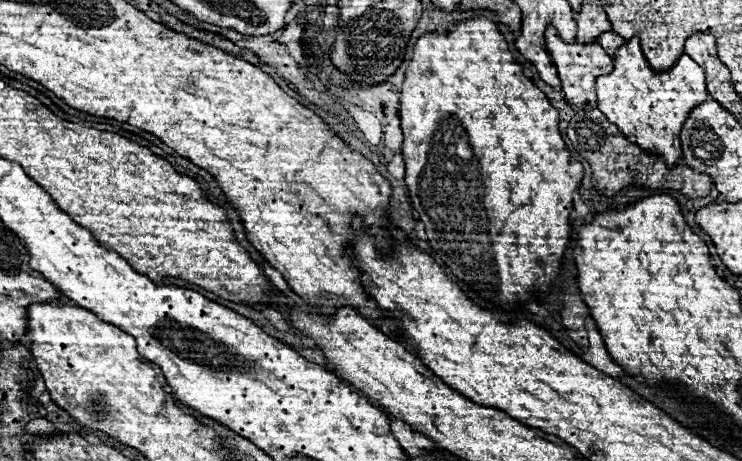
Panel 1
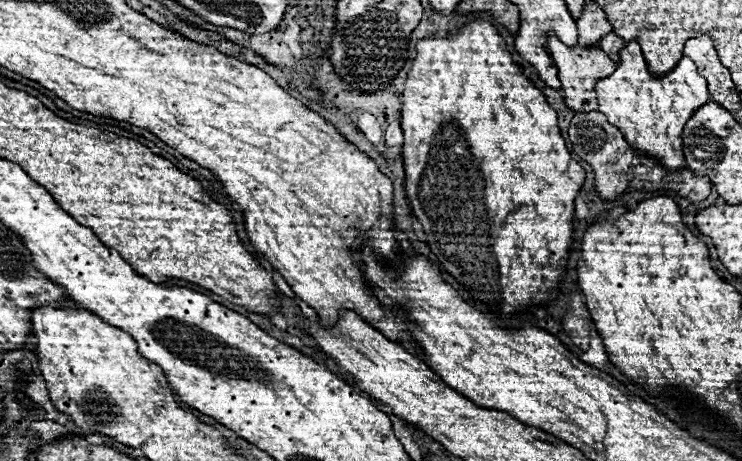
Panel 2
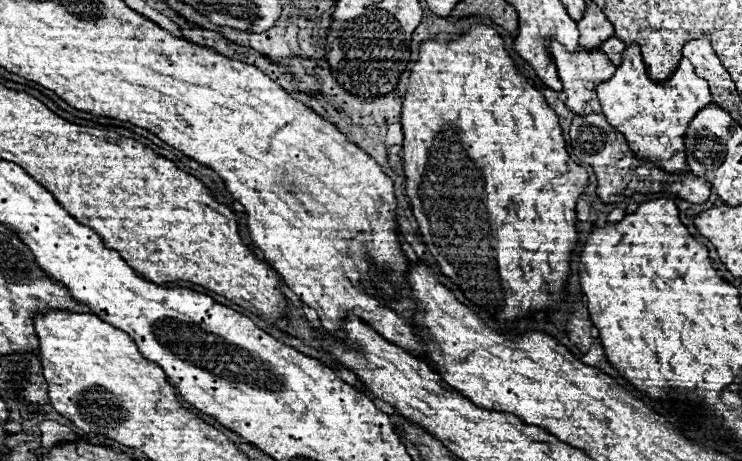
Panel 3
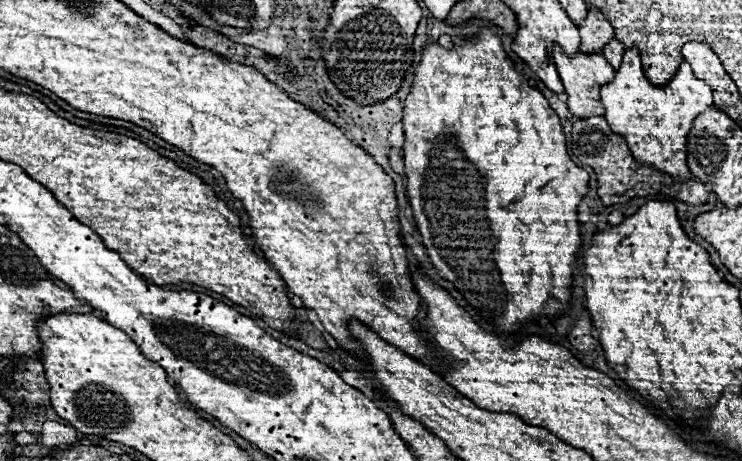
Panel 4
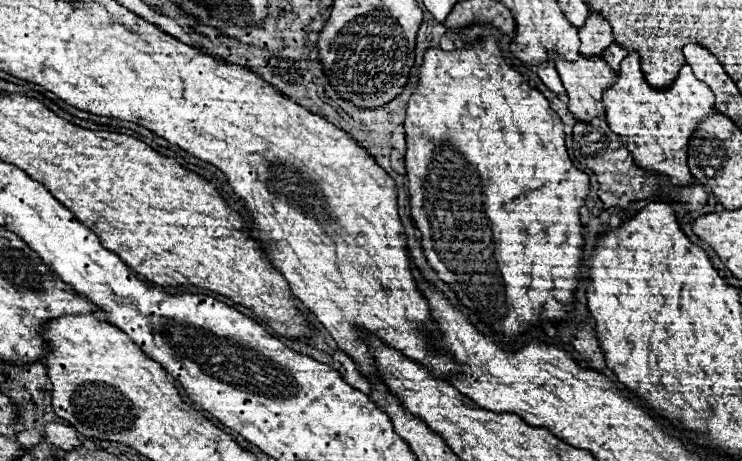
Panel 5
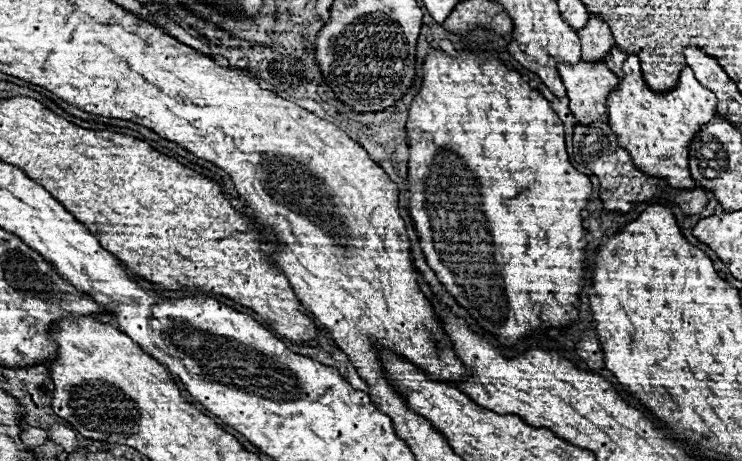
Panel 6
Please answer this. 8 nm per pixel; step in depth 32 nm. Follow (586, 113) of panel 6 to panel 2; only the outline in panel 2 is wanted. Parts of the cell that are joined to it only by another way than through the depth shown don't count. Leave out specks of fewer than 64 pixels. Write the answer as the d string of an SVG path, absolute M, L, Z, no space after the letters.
M548 34L548 52L558 68L558 76L562 82L562 90L566 94L566 106L576 110L576 112L590 112L598 110L598 100L594 88L586 88L582 78L594 78L590 82L596 82L598 78L610 76L614 72L614 62L606 56L606 52L600 46L566 46L562 44L554 34Z

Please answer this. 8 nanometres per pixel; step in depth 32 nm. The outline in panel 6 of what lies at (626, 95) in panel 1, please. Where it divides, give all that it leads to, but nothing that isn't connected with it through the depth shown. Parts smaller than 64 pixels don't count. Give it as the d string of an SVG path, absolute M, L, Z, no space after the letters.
M630 54L626 58L626 62L622 64L622 72L624 72L624 76L620 78L616 90L606 96L608 124L614 130L614 134L618 136L618 144L630 152L634 164L640 170L644 170L646 174L666 178L674 188L694 188L696 182L688 174L688 146L690 146L690 140L694 138L694 134L700 130L700 126L706 124L716 114L716 96L710 90L706 90L694 78L694 74L692 74L692 70L688 66L680 72L676 88L668 90L668 92L652 92L646 86L636 54Z

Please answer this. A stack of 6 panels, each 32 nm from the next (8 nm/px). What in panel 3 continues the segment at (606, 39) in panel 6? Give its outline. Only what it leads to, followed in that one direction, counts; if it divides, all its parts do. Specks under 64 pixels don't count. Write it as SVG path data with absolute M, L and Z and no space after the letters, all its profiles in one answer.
M592 2L586 4L586 12L578 22L580 30L580 46L582 48L600 48L602 42L614 34L612 24L606 20L604 12Z

